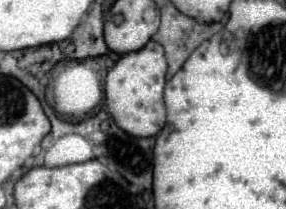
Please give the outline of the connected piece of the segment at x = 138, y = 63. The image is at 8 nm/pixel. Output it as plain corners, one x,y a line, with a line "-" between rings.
149,42
137,52
121,56
105,80
105,104
115,124
131,136
157,136
166,124
163,88
166,84
167,60
159,42

